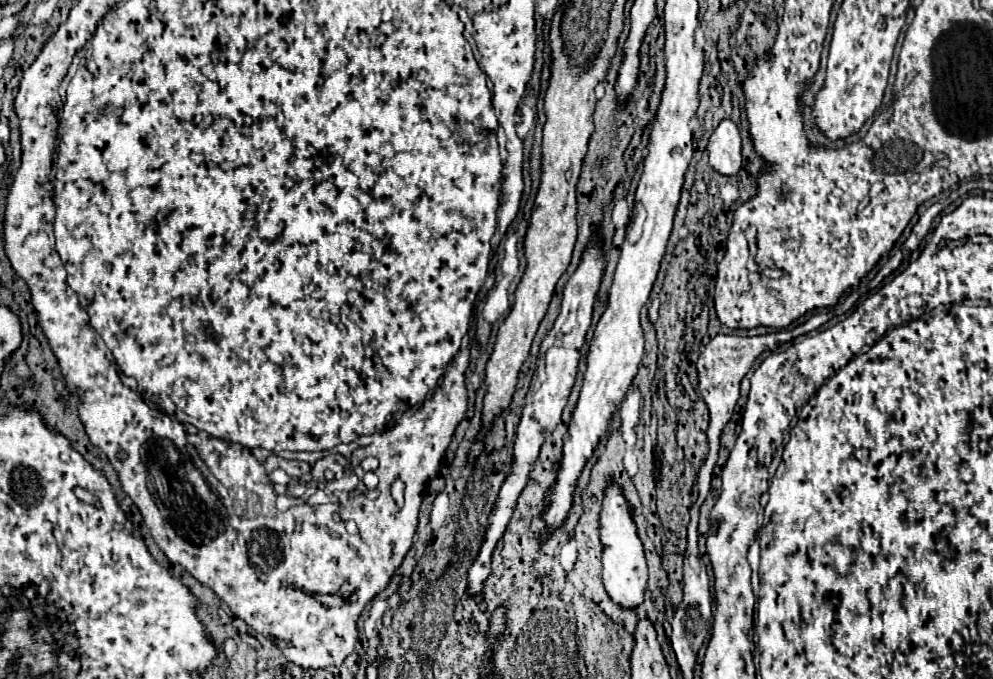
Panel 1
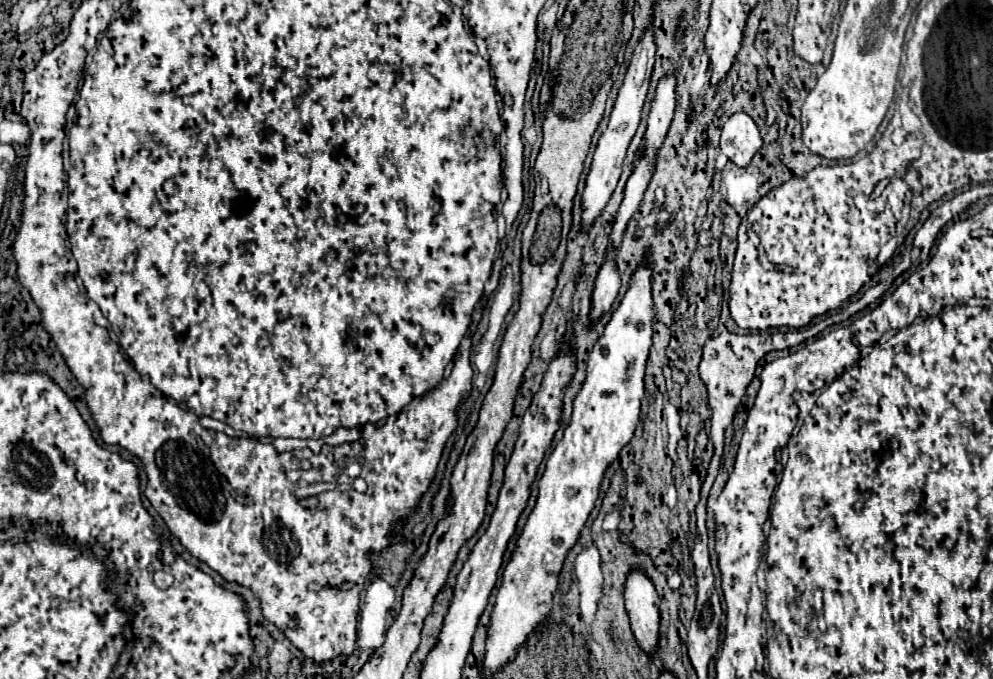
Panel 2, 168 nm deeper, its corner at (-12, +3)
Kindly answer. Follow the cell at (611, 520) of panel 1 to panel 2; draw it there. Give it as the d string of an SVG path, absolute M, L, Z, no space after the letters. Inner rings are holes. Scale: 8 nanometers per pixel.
M636 567L628 571L624 599L626 599L626 611L630 617L634 637L640 643L640 647L650 653L658 639L660 597L656 593L652 579L646 575L644 569Z

